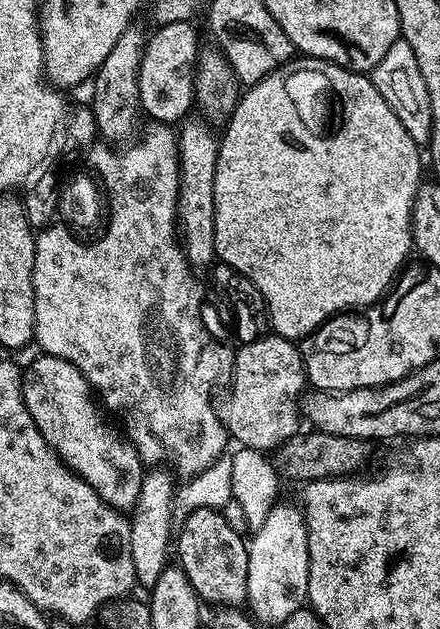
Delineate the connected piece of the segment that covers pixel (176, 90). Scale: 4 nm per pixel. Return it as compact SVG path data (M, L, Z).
M191 20L166 23L156 29L153 37L149 36L144 43L144 54L138 71L138 95L140 107L145 114L149 113L156 123L180 123L193 112L196 100L196 58L200 56L201 44L198 43L196 29Z

